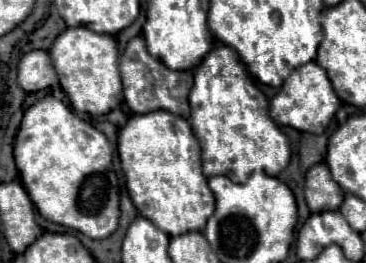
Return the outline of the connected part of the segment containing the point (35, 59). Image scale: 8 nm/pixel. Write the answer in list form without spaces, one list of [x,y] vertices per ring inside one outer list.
[[[30,51],[18,63],[18,83],[24,91],[34,93],[58,83],[52,61],[46,51]]]

